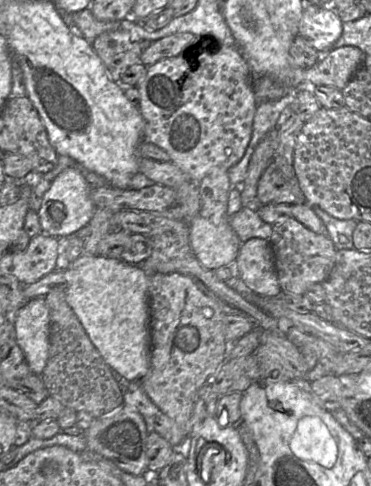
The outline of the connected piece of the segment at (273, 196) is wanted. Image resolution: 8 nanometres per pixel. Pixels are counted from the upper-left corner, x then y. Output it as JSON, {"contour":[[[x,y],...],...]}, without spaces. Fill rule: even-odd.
{"contour":[[[271,162],[258,181],[257,200],[264,204],[306,204],[298,179],[287,178]]]}

